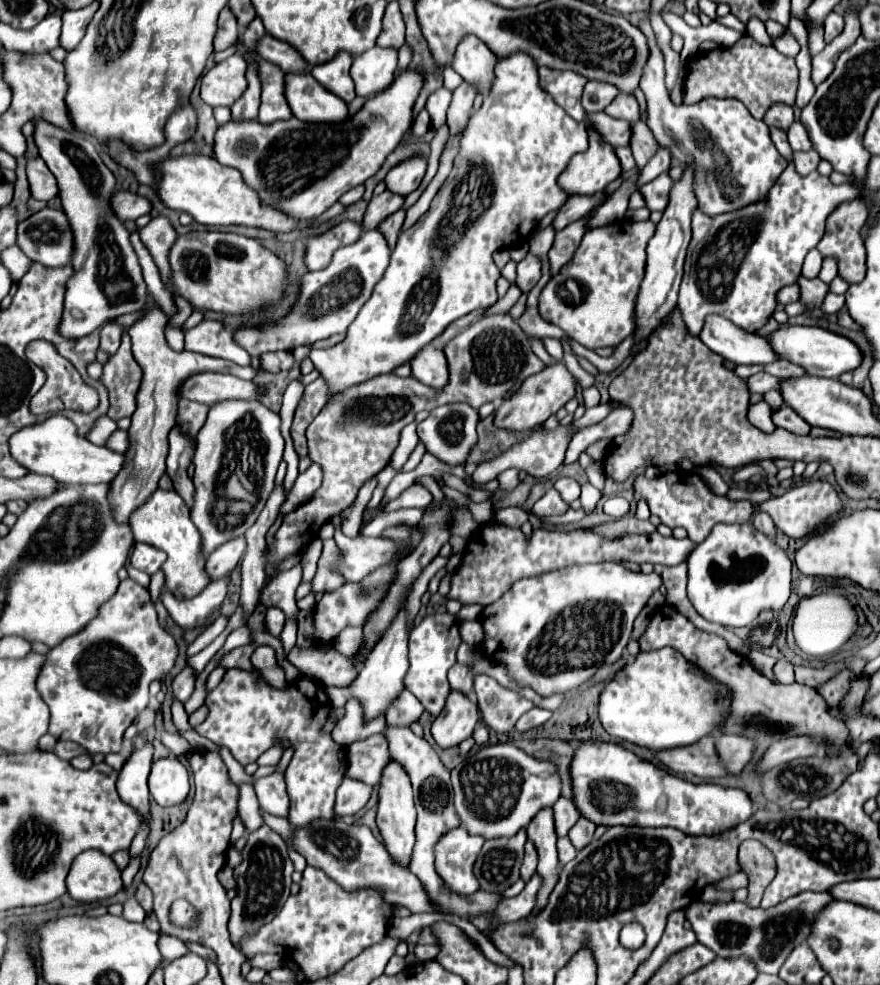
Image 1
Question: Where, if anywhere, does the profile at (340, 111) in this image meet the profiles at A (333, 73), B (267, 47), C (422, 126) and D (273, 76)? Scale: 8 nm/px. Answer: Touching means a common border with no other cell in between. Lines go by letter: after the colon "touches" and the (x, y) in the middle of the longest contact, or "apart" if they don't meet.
A: touches (326, 88)
B: touches (297, 73)
C: apart
D: touches (286, 98)

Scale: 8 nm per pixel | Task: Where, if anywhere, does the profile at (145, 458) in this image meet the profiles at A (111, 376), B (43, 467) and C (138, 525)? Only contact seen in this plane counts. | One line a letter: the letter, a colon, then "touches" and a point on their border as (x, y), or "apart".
A: touches (140, 369)
B: touches (121, 469)
C: touches (142, 504)

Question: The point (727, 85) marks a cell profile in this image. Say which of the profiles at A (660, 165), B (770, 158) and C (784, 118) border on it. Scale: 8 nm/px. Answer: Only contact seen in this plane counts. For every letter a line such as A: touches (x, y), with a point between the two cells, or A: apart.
A: apart
B: touches (727, 97)
C: touches (776, 102)

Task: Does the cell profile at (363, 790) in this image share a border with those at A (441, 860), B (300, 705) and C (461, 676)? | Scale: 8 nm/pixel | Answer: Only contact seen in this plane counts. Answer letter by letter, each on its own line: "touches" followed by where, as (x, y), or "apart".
A: apart
B: touches (335, 796)
C: apart

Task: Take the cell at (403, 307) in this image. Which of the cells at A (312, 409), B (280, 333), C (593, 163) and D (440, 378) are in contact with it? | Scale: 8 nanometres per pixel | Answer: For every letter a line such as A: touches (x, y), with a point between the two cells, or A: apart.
A: touches (326, 387)
B: touches (372, 291)
C: touches (569, 161)
D: touches (420, 350)

